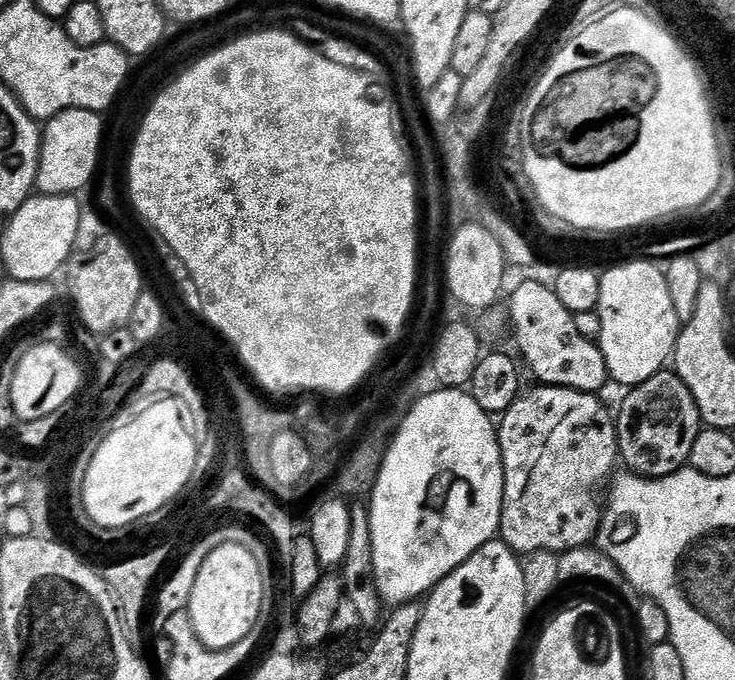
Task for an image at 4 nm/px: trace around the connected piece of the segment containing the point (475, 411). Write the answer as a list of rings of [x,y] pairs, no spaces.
[[[441,387],[435,391],[421,395],[404,413],[367,505],[376,588],[381,601],[389,600],[392,606],[427,597],[466,558],[486,546],[486,542],[497,539],[500,530],[504,467],[497,425],[468,390]]]

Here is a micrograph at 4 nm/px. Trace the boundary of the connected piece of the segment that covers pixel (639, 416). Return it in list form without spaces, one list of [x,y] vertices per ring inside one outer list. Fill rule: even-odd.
[[[662,370],[633,388],[620,404],[620,416],[618,412],[615,417],[619,455],[633,473],[653,478],[668,476],[688,464],[694,438],[698,438],[702,427],[700,411],[675,371]]]

